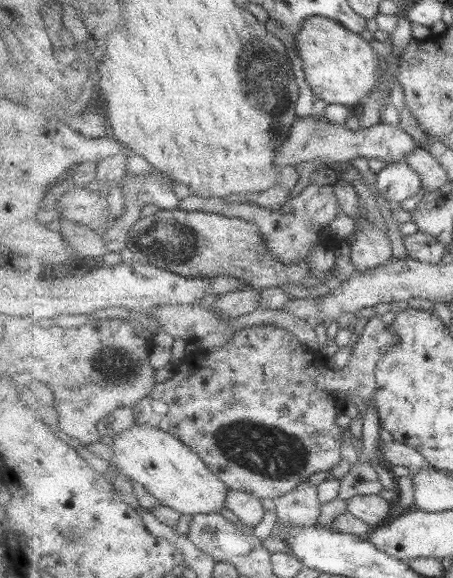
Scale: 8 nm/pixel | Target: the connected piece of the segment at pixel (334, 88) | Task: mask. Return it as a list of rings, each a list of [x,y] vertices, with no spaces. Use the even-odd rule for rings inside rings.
[[[312,17],[307,19],[296,35],[298,55],[303,60],[305,76],[317,98],[346,107],[357,107],[372,95],[377,87],[377,72],[380,69],[380,55],[377,55],[369,41],[362,39],[333,19]]]

